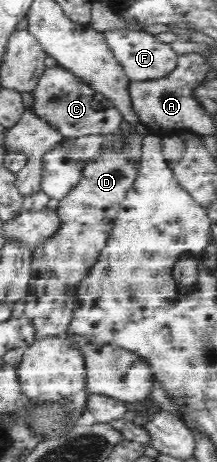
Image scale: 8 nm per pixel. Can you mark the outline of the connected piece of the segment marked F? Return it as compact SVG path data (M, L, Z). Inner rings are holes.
M143 29L138 31L115 30L105 33L107 44L110 45L114 56L119 60L131 82L161 78L171 73L177 65L178 55L174 52L172 45L162 43L157 36L145 32Z

